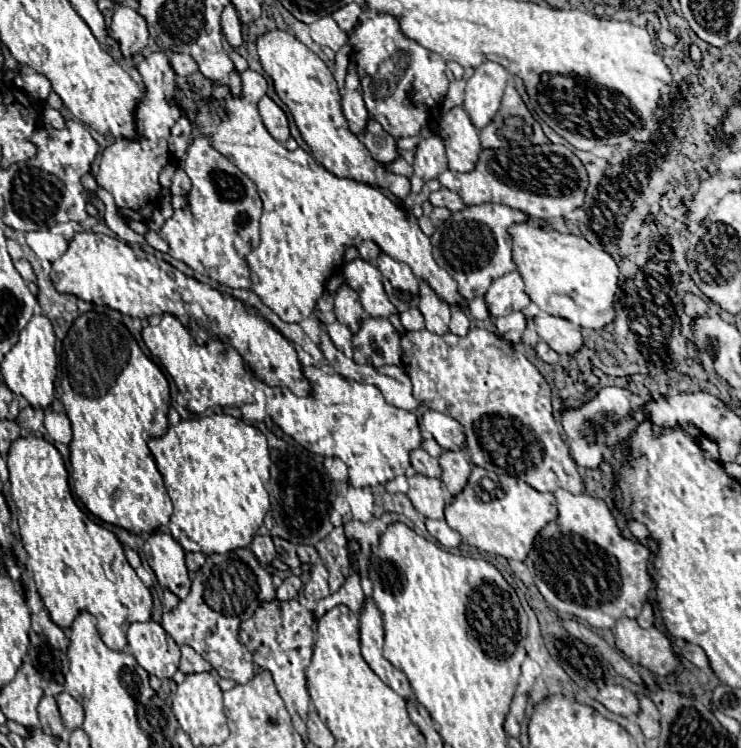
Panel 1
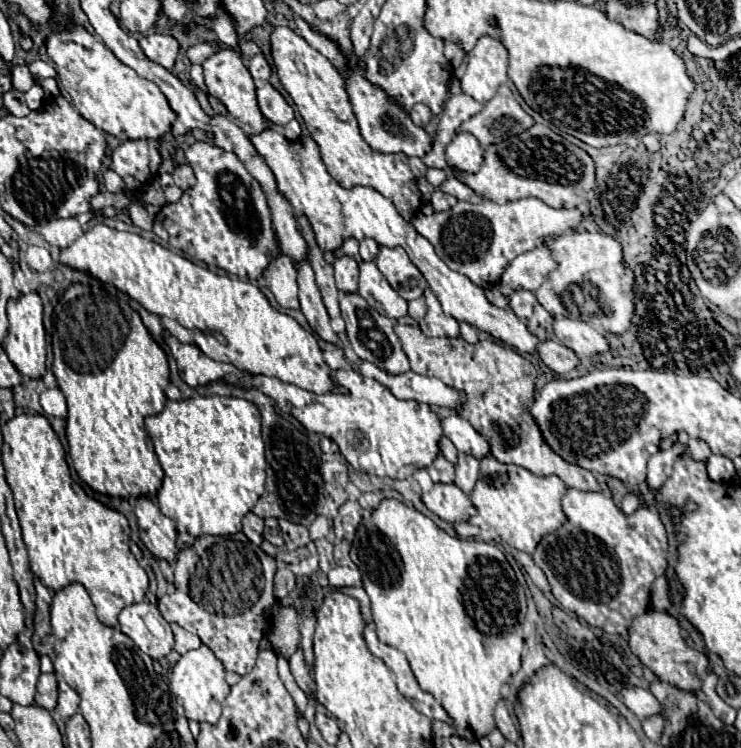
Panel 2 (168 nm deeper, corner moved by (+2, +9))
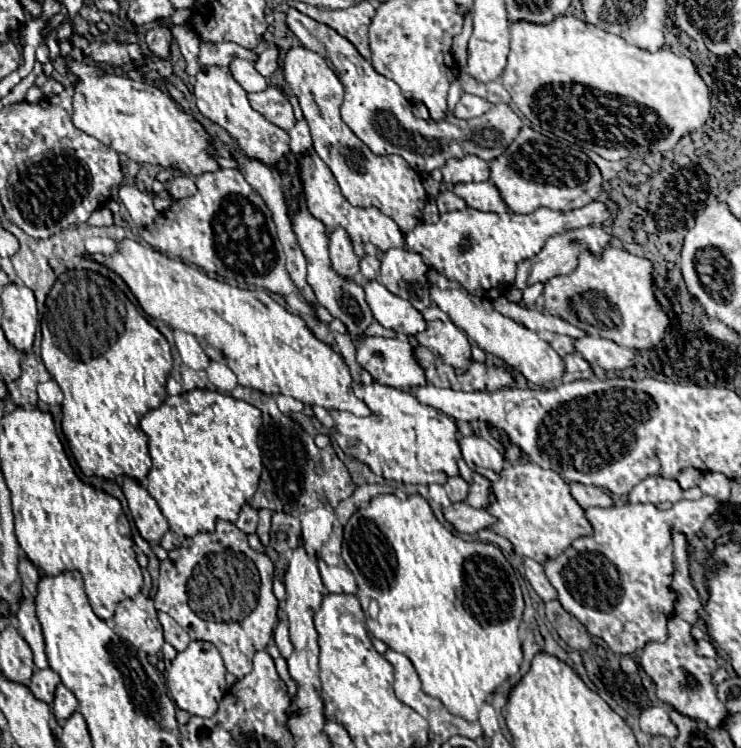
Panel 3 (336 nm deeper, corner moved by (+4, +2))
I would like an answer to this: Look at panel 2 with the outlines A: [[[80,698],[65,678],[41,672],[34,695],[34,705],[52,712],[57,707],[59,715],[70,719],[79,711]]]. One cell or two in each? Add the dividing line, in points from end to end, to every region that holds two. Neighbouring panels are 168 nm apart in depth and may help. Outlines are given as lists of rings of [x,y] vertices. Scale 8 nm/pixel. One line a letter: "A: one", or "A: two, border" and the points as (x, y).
A: two, border (56, 676), (57, 691), (57, 706)

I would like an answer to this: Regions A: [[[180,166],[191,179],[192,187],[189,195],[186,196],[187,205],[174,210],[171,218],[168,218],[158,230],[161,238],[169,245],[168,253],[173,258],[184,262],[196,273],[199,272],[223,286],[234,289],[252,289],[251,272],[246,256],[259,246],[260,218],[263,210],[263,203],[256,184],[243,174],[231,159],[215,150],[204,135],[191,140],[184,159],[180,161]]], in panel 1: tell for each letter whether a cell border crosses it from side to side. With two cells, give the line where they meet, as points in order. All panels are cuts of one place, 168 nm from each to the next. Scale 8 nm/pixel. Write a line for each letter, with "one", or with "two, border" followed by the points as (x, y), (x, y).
A: one

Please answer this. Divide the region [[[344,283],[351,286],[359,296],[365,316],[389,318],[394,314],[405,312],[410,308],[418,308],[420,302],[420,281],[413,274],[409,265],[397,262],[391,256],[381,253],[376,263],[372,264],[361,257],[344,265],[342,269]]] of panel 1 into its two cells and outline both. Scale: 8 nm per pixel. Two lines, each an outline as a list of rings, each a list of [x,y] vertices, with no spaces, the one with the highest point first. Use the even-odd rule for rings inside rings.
[[[385,253],[377,257],[375,265],[381,271],[385,293],[398,313],[418,308],[420,281],[409,265],[397,262]]]
[[[358,257],[344,265],[342,275],[344,283],[358,294],[365,316],[388,319],[398,313],[385,293],[381,271],[375,264]]]

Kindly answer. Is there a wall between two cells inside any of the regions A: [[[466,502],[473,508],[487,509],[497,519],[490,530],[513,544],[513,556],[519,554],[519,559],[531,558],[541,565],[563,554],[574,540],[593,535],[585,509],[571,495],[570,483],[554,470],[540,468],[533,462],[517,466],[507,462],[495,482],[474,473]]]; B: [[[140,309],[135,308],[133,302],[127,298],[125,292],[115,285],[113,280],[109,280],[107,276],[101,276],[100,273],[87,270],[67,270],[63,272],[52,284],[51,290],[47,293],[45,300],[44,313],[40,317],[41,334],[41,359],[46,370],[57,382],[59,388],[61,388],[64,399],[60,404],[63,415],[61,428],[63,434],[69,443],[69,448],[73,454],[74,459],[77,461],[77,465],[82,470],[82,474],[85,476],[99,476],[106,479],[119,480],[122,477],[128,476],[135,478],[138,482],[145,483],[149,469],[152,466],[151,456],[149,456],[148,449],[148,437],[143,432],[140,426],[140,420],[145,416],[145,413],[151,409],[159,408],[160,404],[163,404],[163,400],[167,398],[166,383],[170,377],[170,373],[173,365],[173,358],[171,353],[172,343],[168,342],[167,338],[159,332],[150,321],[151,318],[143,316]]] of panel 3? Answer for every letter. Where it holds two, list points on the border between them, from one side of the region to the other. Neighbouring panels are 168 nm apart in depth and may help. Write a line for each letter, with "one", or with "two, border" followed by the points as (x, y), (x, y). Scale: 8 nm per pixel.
A: two, border (492, 482), (493, 500), (487, 508)
B: one

